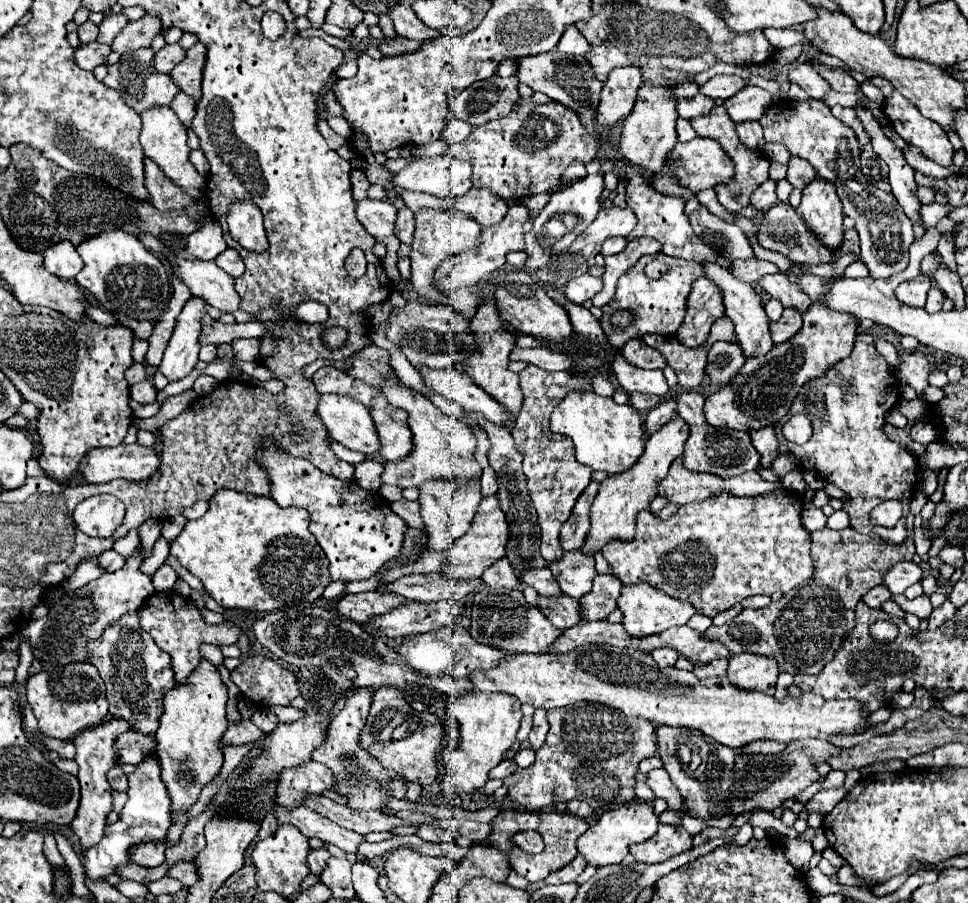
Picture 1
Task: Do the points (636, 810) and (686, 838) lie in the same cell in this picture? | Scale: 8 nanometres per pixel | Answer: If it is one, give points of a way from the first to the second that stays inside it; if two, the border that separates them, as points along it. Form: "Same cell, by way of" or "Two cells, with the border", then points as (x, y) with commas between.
Two cells, with the border (629, 853), (629, 848), (633, 844), (646, 842), (654, 837), (658, 832), (659, 824)

